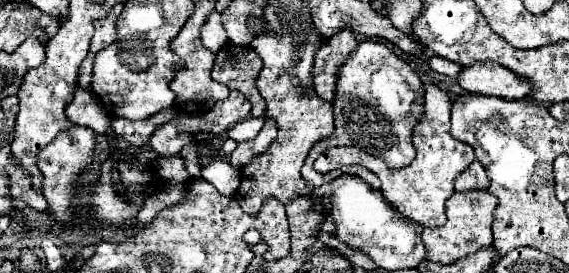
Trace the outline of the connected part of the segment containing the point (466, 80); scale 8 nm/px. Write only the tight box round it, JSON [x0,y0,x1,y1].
[457,62,531,100]

